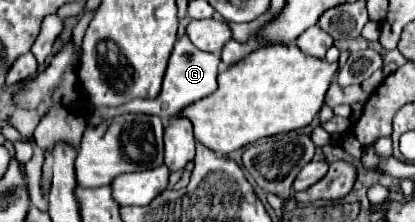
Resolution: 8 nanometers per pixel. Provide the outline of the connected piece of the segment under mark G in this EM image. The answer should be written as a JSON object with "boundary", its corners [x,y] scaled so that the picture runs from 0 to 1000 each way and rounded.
{"boundary":[[[439,167],[419,203],[419,230],[410,248],[405,311],[400,311],[381,437],[371,437],[371,446],[318,446],[289,482],[234,482],[217,532],[217,563],[224,572],[255,536],[270,536],[284,518],[284,505],[287,518],[294,509],[357,509],[357,518],[381,518],[390,536],[405,536],[405,527],[424,518],[434,491],[443,491],[448,473],[458,473],[458,464],[520,410],[525,293],[530,293],[525,248],[492,239],[492,230],[472,221],[463,194],[453,194],[453,167]]]}

